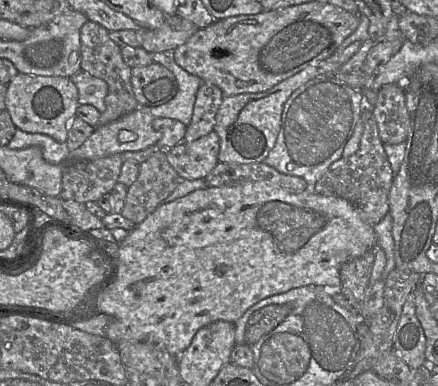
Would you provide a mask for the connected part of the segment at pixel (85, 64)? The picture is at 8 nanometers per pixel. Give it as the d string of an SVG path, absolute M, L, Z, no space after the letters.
M87 21L80 31L81 70L90 75L104 80L108 85L108 93L105 97L105 111L101 113L95 127L104 126L113 122L139 107L131 85L131 70L123 60L121 47L109 37L109 32L101 25Z

